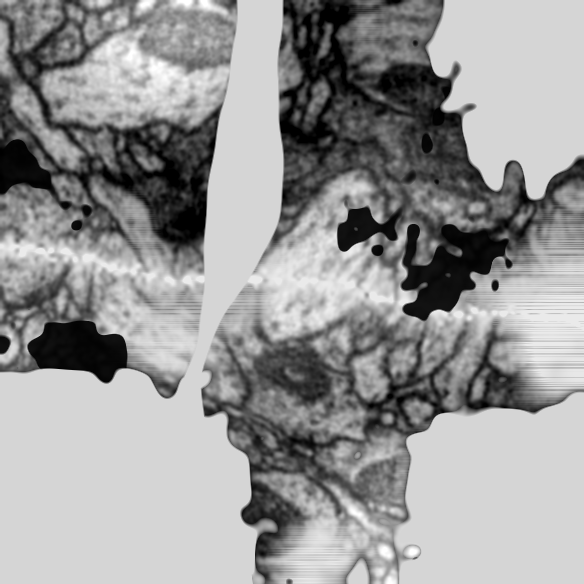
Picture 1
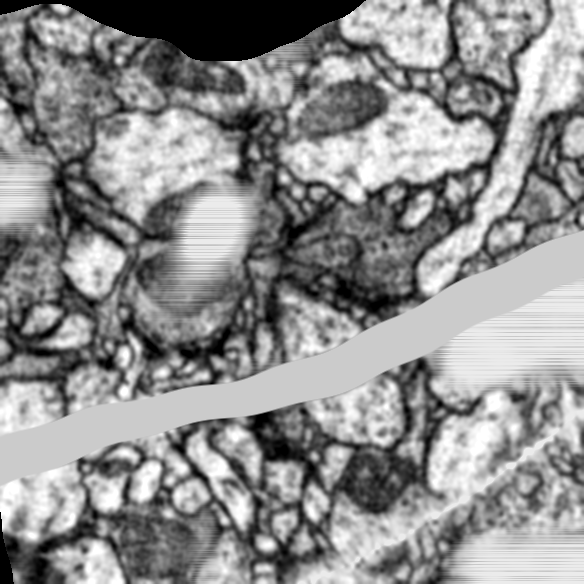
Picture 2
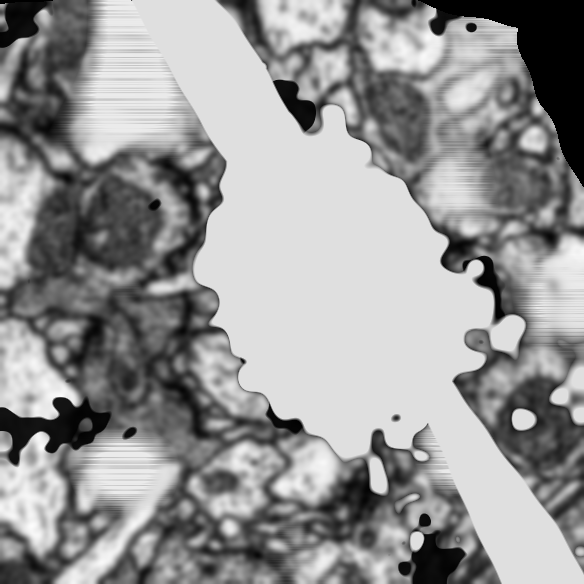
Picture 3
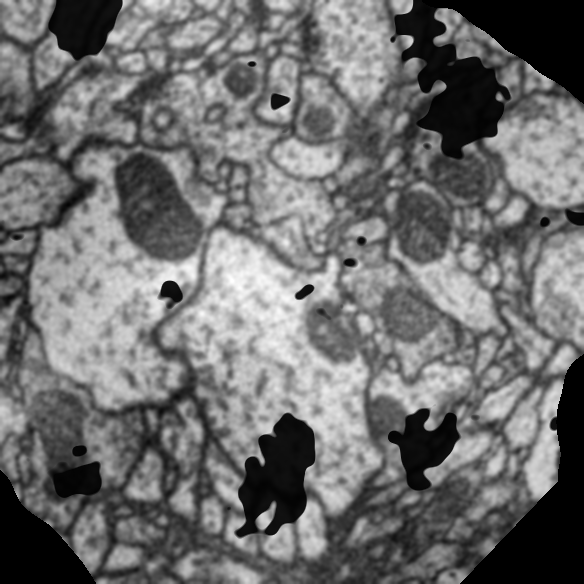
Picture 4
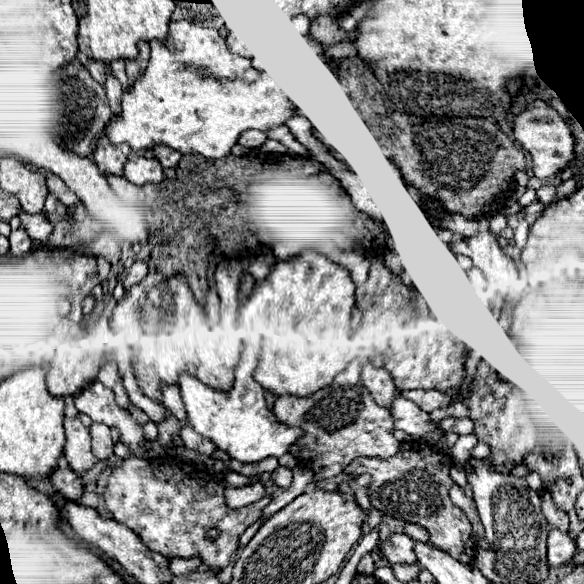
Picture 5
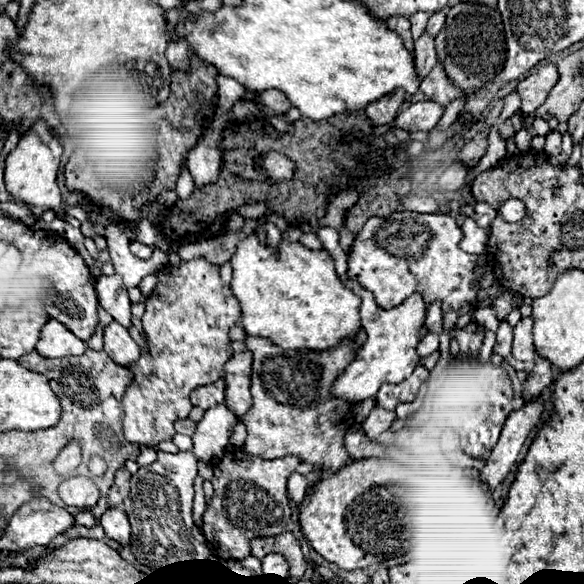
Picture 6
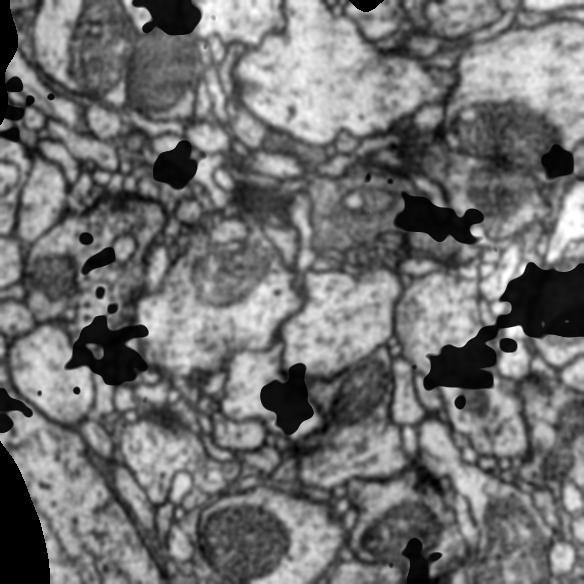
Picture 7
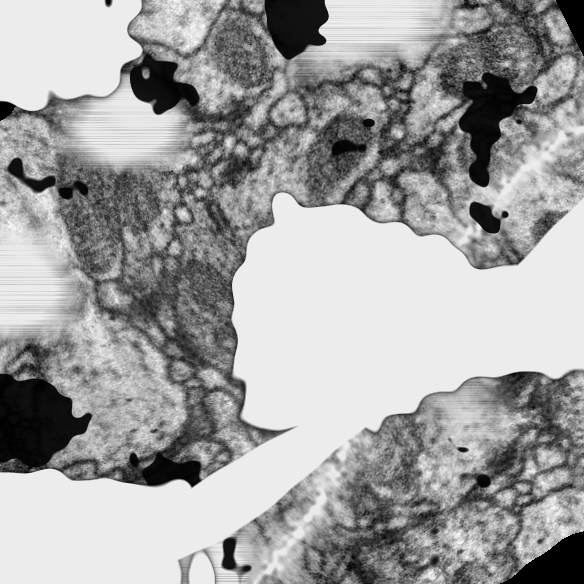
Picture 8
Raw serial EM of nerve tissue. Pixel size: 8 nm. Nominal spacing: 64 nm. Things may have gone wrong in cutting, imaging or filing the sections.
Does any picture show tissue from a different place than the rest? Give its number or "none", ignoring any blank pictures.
4

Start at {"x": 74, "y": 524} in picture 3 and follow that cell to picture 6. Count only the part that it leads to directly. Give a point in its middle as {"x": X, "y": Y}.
{"x": 434, "y": 84}

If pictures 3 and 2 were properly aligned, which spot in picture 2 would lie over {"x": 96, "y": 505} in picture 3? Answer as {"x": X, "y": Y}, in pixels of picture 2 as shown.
{"x": 445, "y": 202}

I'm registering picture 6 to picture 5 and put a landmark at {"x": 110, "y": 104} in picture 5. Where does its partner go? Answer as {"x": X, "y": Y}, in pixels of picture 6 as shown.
{"x": 434, "y": 46}

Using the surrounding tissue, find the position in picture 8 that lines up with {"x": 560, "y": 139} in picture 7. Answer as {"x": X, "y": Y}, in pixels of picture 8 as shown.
{"x": 73, "y": 159}

